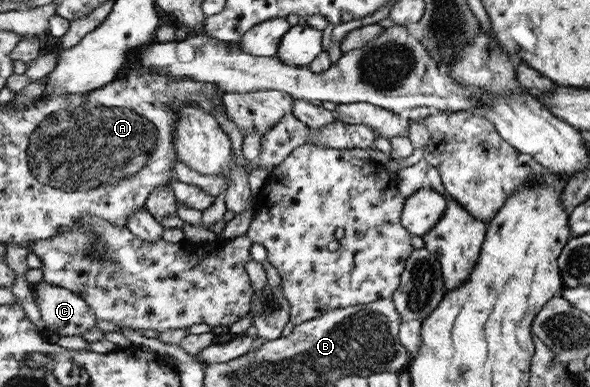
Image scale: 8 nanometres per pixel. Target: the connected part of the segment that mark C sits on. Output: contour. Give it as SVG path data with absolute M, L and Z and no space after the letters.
M45 281L34 287L45 328L62 336L80 336L98 325L99 317L83 294Z

